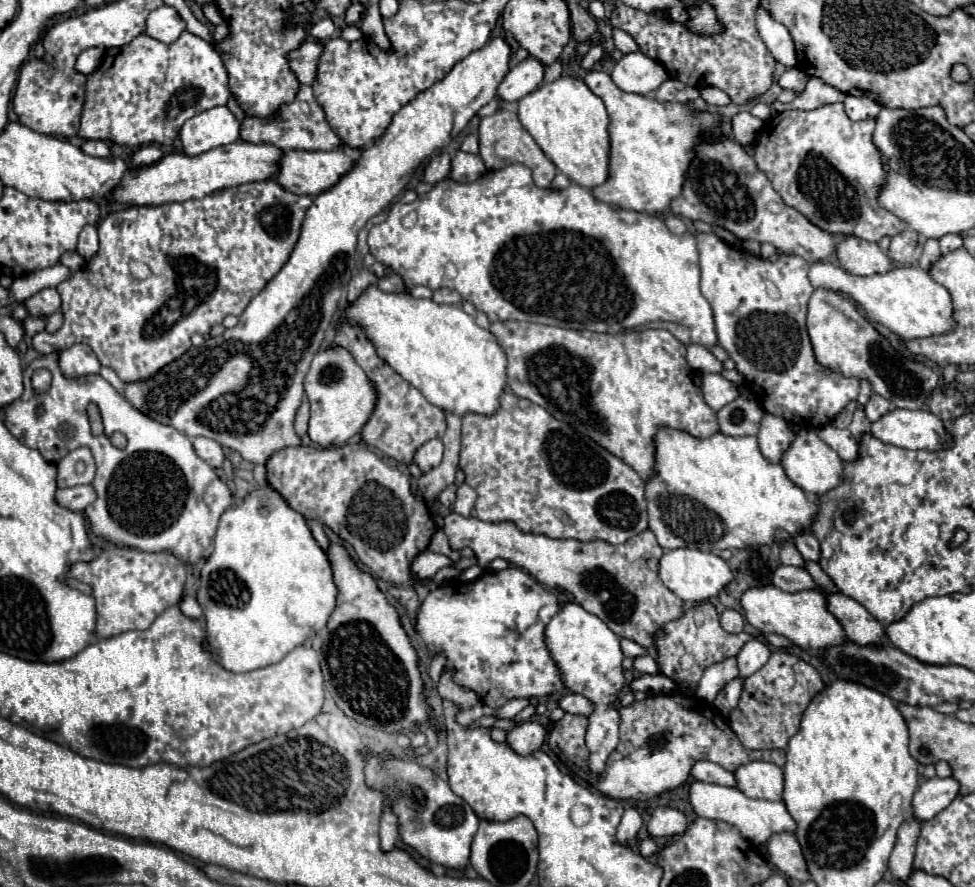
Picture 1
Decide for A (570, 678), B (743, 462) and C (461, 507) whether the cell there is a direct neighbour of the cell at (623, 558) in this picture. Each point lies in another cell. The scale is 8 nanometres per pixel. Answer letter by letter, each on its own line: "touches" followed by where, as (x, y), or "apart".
A: touches (597, 617)
B: touches (656, 539)
C: touches (461, 514)

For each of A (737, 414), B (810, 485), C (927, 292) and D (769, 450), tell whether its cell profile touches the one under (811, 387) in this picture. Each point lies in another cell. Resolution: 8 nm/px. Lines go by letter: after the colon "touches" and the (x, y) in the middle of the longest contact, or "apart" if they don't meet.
A: touches (758, 402)
B: touches (809, 427)
C: touches (809, 278)
D: touches (779, 416)

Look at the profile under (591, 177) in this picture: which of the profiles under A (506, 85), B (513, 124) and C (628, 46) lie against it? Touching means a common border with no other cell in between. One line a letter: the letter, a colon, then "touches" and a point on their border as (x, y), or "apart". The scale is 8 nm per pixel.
A: touches (528, 93)
B: touches (535, 140)
C: apart

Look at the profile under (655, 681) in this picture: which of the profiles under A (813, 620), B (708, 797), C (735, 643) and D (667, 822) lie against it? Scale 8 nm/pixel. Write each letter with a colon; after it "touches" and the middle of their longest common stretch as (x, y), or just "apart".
A: apart
B: apart
C: touches (668, 677)
D: apart

